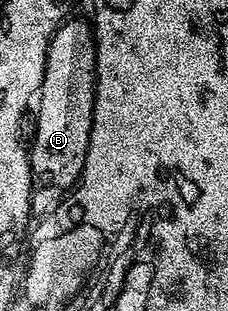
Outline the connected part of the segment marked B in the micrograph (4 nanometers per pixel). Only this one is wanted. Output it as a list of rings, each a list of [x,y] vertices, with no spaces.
[[[67,19],[59,25],[46,52],[46,67],[42,88],[36,94],[38,118],[34,121],[34,142],[29,142],[30,177],[38,177],[38,185],[50,193],[50,189],[62,189],[74,181],[78,165],[82,165],[82,149],[86,149],[86,125],[90,125],[90,96],[94,94],[94,54],[96,42],[89,24]]]

